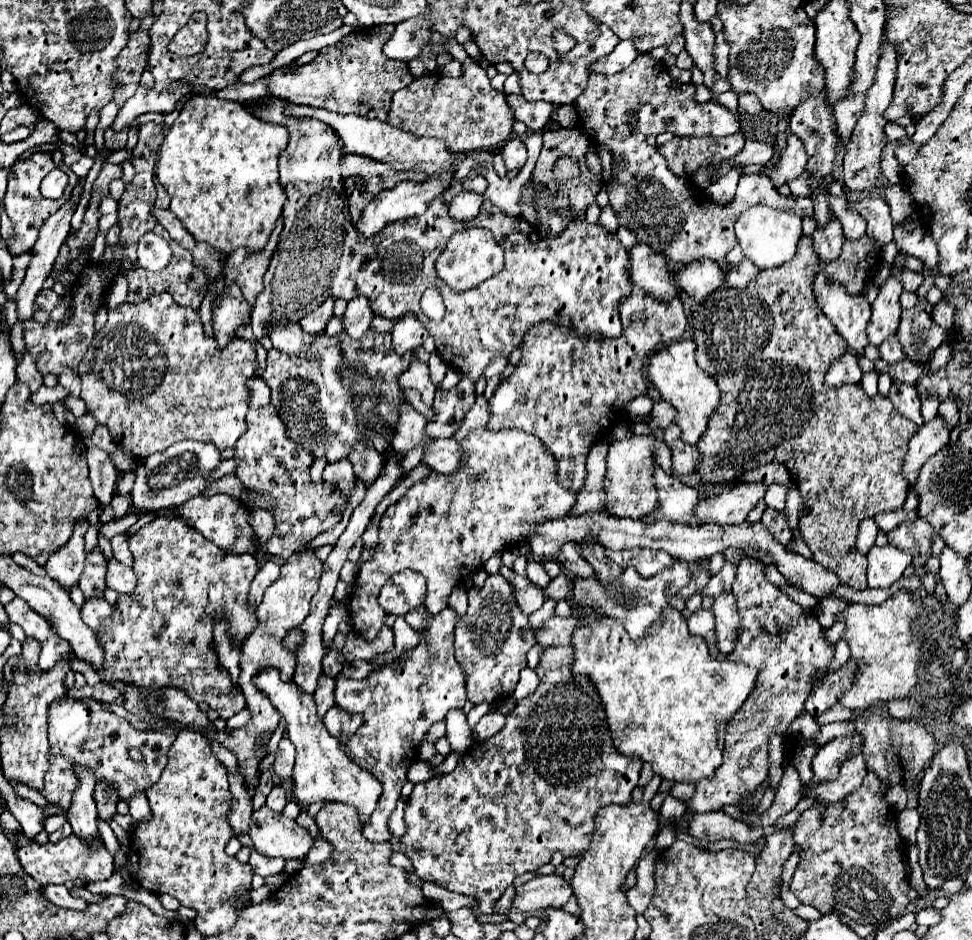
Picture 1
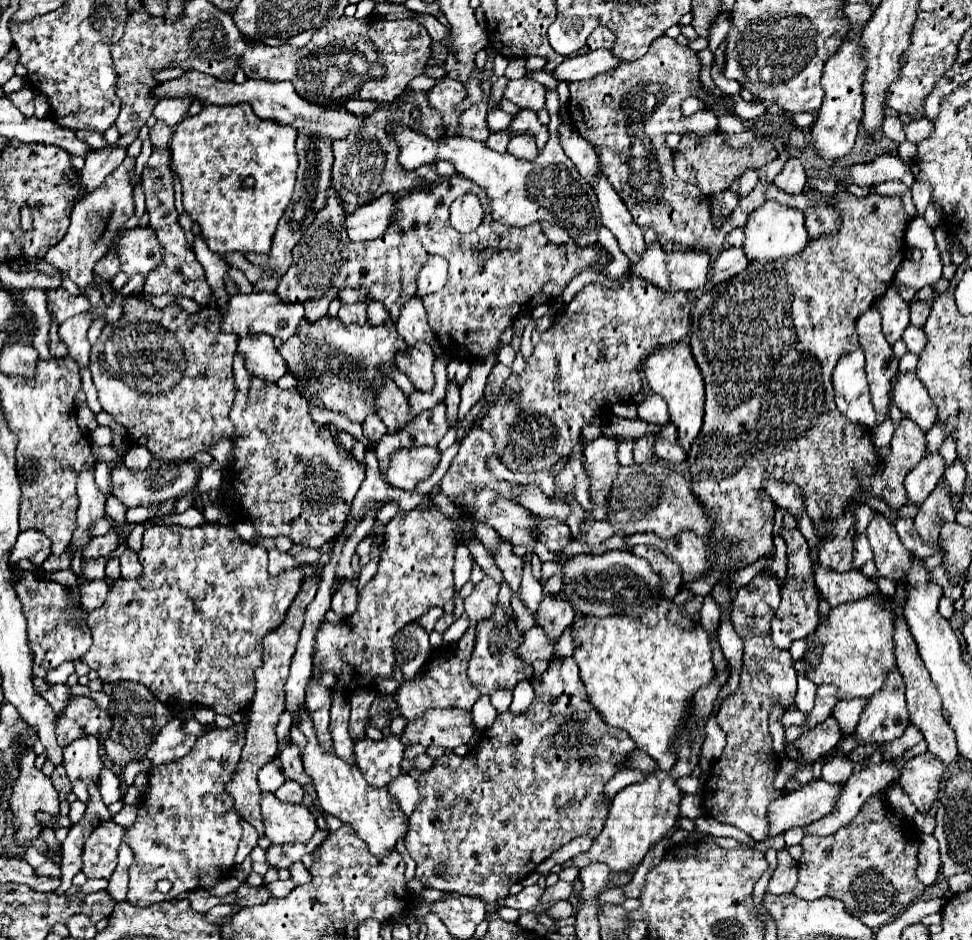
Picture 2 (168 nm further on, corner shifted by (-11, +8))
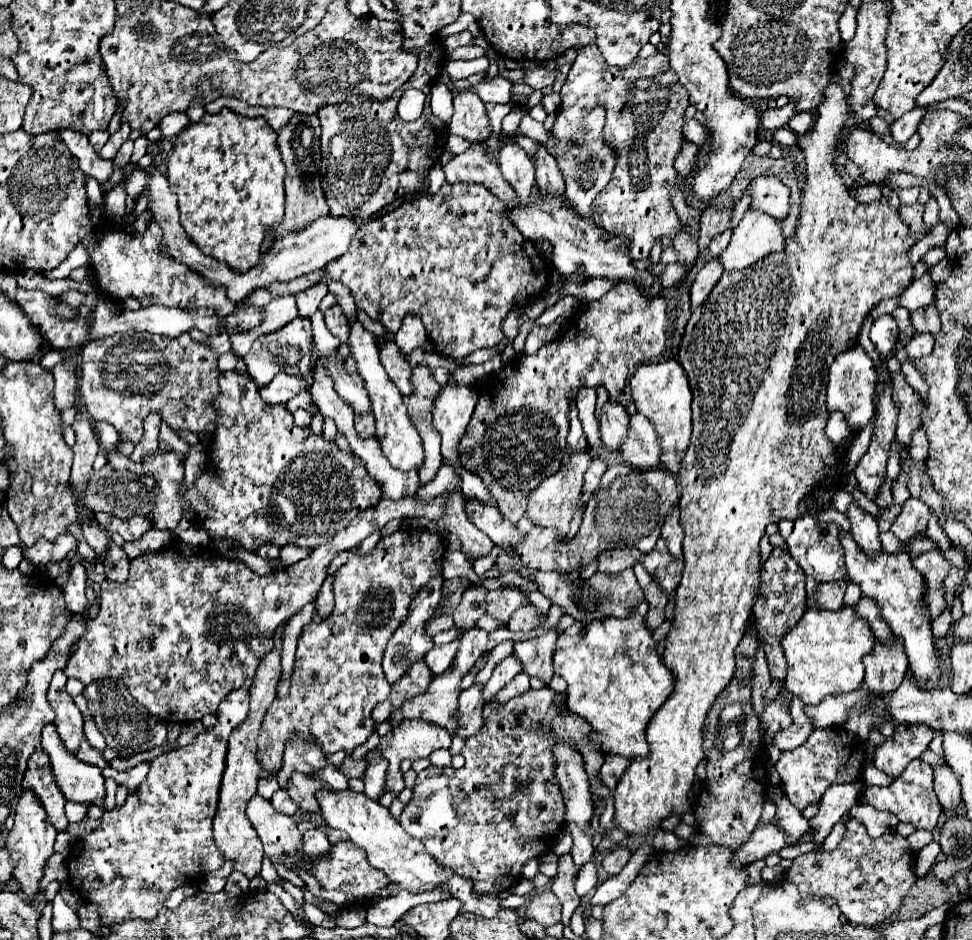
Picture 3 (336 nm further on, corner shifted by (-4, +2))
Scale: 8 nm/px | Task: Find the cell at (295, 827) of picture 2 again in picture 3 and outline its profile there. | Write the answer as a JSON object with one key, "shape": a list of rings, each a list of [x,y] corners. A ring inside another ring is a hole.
{"shape":[[[255,794],[249,804],[247,804],[247,818],[251,822],[251,826],[255,828],[263,848],[265,848],[265,856],[273,862],[273,864],[283,864],[289,870],[304,869],[306,864],[311,864],[316,858],[303,854],[303,834],[299,832],[295,820],[287,814],[275,812],[275,808],[271,806],[269,800],[261,798],[259,794]]]}

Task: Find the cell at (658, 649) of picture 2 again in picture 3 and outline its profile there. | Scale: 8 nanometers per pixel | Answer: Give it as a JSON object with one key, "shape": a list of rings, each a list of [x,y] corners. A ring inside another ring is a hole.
{"shape":[[[641,602],[627,618],[603,618],[593,622],[575,622],[565,632],[559,634],[553,654],[553,670],[567,682],[567,710],[591,724],[593,742],[601,744],[603,754],[617,754],[623,758],[647,756],[647,740],[645,728],[659,706],[673,692],[673,674],[657,656],[657,644],[653,640],[653,632],[643,624],[643,616],[647,614],[647,602]]]}

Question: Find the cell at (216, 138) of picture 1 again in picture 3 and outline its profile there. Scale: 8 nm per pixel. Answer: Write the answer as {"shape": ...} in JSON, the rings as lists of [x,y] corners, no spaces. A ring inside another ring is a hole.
{"shape":[[[223,108],[219,114],[205,114],[201,122],[189,124],[175,138],[167,160],[169,186],[171,192],[177,194],[181,226],[187,230],[187,236],[203,254],[225,262],[235,272],[247,272],[257,264],[263,240],[271,236],[273,228],[283,220],[285,166],[275,142],[277,134],[263,118],[241,118]]]}

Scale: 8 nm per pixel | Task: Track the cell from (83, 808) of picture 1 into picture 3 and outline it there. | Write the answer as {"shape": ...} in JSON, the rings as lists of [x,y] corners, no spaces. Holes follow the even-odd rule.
{"shape":[[[55,672],[47,698],[51,702],[51,708],[57,712],[55,726],[57,726],[59,738],[61,738],[63,746],[71,754],[75,754],[75,748],[79,748],[81,740],[85,738],[83,716],[81,716],[79,708],[75,706],[73,698],[65,692],[65,682],[67,682],[67,676],[63,672]]]}

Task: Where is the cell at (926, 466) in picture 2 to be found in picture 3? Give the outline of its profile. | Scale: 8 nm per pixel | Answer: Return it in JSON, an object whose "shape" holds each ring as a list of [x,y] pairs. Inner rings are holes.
{"shape":[[[909,498],[909,500],[903,504],[903,512],[901,512],[899,518],[893,522],[891,532],[903,542],[903,546],[907,546],[915,536],[925,534],[929,516],[931,516],[931,508],[929,508],[923,500]]]}

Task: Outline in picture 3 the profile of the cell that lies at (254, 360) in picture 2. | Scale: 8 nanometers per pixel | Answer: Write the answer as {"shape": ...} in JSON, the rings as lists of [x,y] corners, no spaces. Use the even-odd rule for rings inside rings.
{"shape":[[[313,372],[305,376],[289,376],[289,374],[277,374],[269,386],[263,386],[259,390],[261,398],[271,404],[285,404],[293,396],[299,394],[299,390],[309,390],[313,386]]]}

